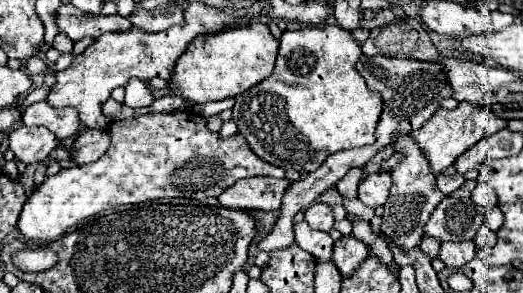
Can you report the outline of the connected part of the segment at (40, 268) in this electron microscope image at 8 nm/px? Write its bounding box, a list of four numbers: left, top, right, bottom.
[16,248,58,272]

